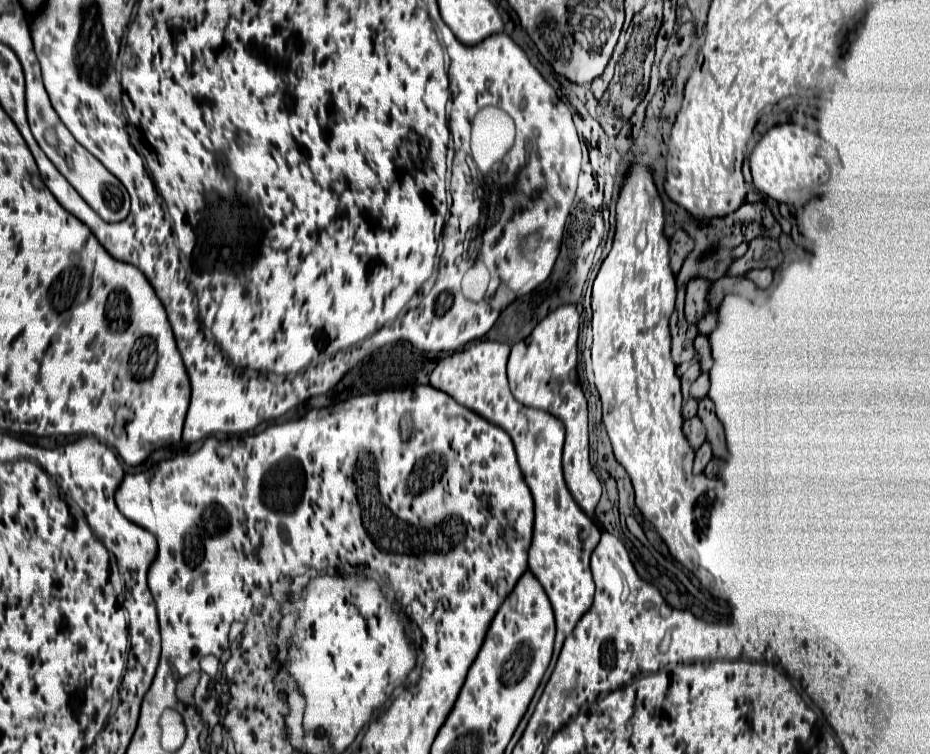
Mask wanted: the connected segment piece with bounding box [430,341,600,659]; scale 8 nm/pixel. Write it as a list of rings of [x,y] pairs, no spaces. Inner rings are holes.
[[[474,341],[468,349],[456,351],[454,355],[442,359],[430,375],[430,383],[454,397],[460,405],[476,411],[490,423],[502,427],[510,433],[520,469],[532,491],[536,519],[534,519],[534,539],[528,551],[528,565],[534,577],[544,587],[556,617],[556,643],[554,659],[558,657],[564,639],[572,633],[578,619],[590,609],[595,584],[590,573],[590,553],[600,541],[600,529],[572,499],[564,477],[562,477],[562,445],[564,445],[564,425],[554,415],[546,411],[528,409],[518,403],[506,379],[506,363],[510,357],[510,347],[496,341]]]

